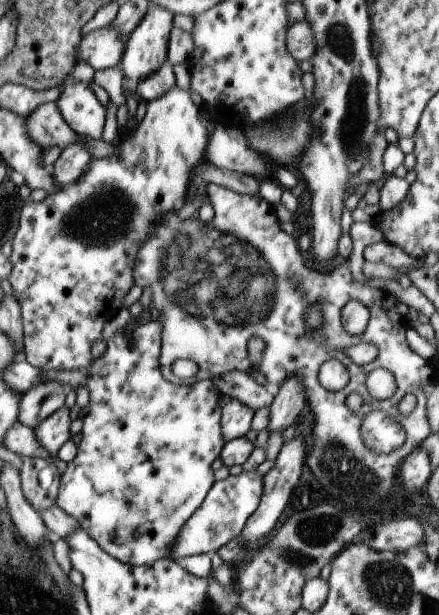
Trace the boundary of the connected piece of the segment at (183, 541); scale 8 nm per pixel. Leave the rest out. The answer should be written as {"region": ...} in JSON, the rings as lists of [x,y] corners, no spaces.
{"region":[[[255,469],[215,481],[205,496],[201,507],[183,524],[181,532],[170,545],[172,558],[178,560],[197,554],[213,555],[225,547],[231,539],[242,534],[243,526],[257,509],[262,496],[262,477]]]}

